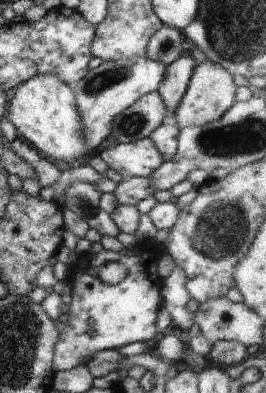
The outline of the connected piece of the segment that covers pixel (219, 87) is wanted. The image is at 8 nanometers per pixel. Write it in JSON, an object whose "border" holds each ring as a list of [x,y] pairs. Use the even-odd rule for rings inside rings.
{"border":[[[211,61],[197,63],[195,69],[193,69],[193,75],[189,79],[187,90],[174,113],[178,129],[191,127],[191,125],[205,125],[205,123],[221,119],[227,113],[229,107],[236,103],[236,93],[237,86],[234,83],[234,77],[231,76],[229,71]]]}

